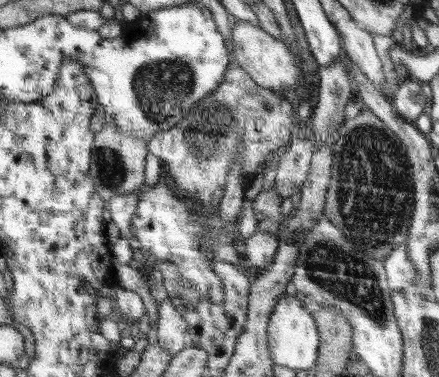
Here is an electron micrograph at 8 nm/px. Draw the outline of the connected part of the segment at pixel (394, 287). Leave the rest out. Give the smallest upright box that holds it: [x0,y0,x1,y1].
[383,243,418,293]

